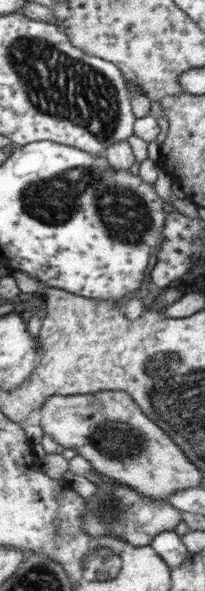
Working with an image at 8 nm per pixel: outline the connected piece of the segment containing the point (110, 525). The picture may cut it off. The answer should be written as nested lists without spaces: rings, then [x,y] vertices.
[[[102,477],[104,483],[109,486],[103,489],[97,484],[97,493],[92,497],[85,498],[86,514],[84,514],[82,529],[91,536],[113,535],[127,541],[135,547],[147,546],[153,542],[155,535],[160,532],[173,531],[181,520],[180,510],[174,506],[167,506],[167,501],[156,500],[142,493],[135,492],[124,484],[115,480]]]

